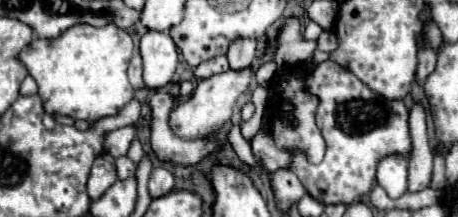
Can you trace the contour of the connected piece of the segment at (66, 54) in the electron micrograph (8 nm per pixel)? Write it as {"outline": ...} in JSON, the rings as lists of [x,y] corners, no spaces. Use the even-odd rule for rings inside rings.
{"outline":[[[75,25],[75,29],[67,29],[67,33],[55,41],[35,39],[19,53],[19,59],[37,81],[39,97],[43,99],[47,113],[59,113],[91,123],[115,115],[133,99],[135,89],[127,79],[127,65],[133,57],[133,49],[131,35],[115,25]]]}

